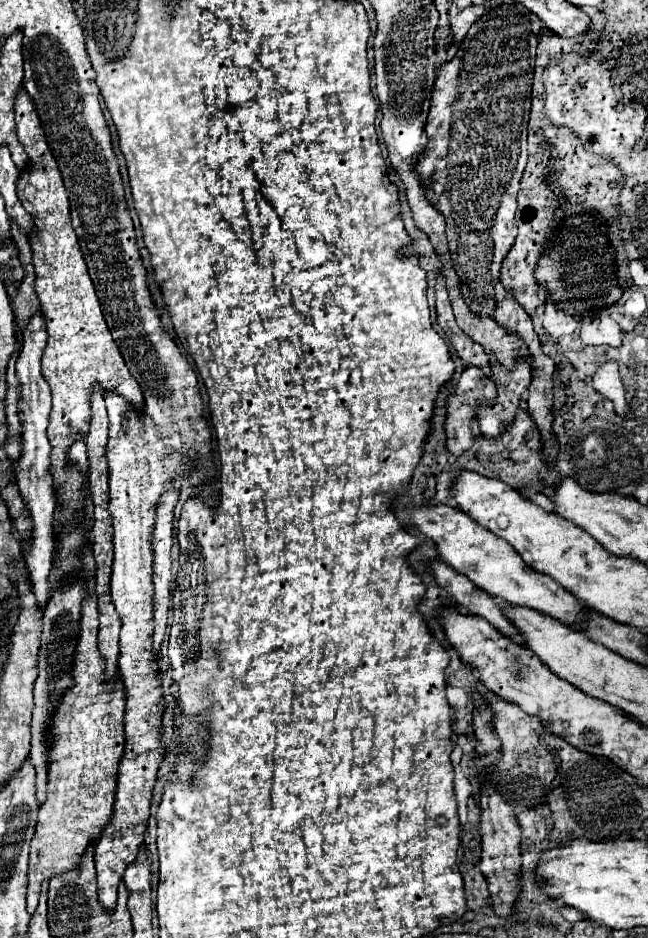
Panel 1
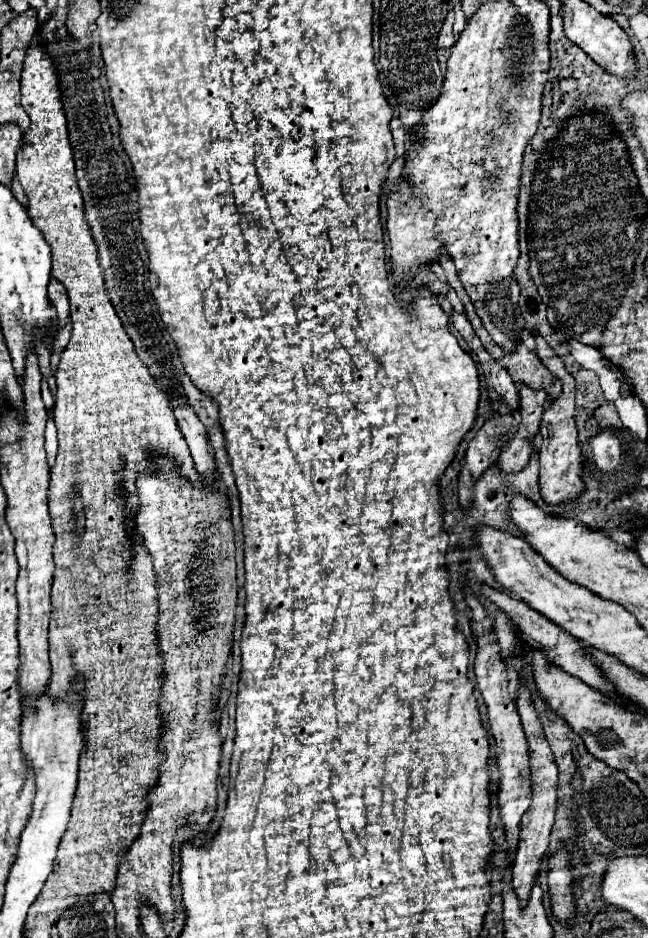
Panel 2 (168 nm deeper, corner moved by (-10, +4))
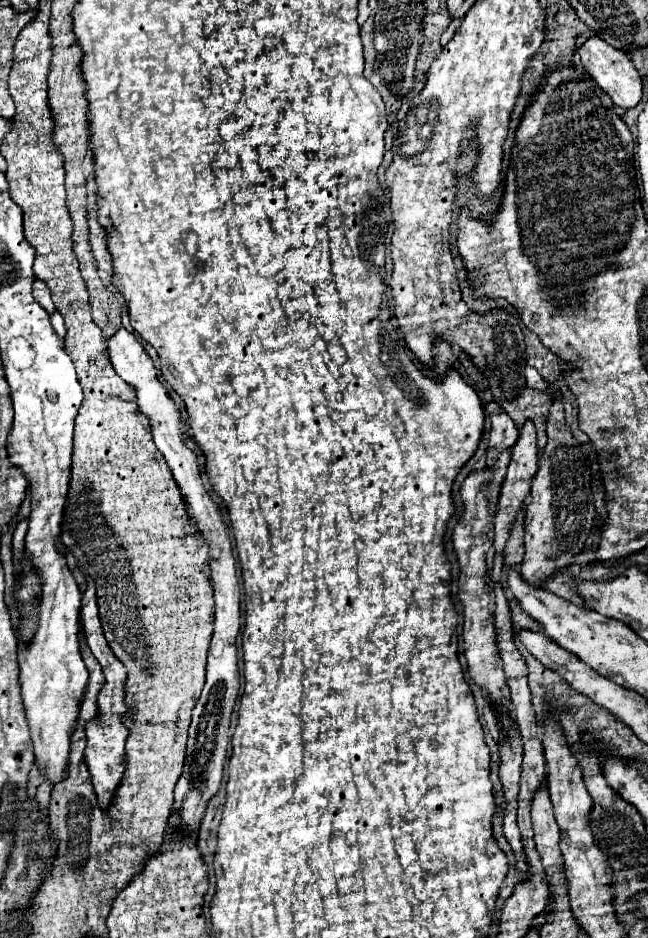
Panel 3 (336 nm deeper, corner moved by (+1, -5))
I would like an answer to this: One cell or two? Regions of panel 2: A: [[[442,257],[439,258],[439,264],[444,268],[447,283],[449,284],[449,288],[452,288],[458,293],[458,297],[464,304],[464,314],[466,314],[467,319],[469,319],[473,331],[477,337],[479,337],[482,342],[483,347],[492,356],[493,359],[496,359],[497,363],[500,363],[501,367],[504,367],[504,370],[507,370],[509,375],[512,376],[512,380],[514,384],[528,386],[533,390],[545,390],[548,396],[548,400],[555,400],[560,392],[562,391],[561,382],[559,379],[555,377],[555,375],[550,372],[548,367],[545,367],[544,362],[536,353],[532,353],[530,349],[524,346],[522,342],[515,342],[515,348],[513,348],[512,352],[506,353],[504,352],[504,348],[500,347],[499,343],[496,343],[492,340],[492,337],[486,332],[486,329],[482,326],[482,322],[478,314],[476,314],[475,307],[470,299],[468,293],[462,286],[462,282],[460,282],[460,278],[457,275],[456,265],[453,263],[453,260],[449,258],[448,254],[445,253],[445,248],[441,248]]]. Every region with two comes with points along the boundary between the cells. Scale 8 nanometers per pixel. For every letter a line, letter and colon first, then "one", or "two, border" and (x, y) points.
A: one

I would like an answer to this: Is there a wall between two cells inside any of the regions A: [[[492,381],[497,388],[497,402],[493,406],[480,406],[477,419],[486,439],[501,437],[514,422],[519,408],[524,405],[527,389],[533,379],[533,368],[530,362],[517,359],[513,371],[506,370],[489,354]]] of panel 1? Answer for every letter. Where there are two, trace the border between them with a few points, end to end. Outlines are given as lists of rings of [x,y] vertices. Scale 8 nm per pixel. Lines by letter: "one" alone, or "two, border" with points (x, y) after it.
A: one

